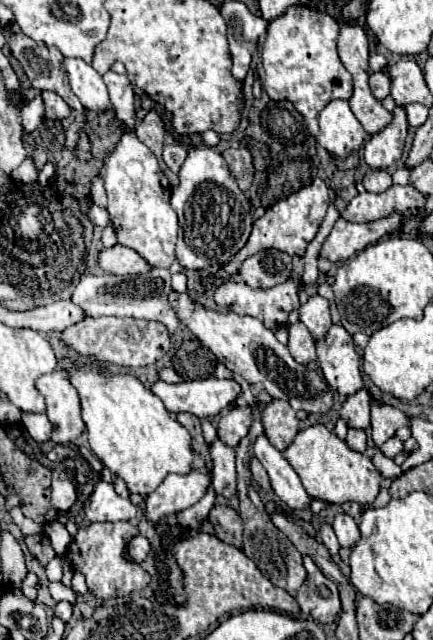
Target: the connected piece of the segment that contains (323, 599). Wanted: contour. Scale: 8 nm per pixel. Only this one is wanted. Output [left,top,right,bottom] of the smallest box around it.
[295,557,341,623]

